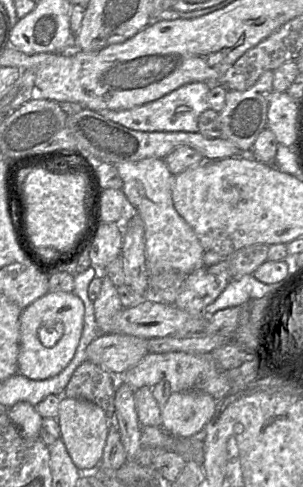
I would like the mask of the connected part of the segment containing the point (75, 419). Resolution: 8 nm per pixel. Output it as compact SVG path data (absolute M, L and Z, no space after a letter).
M61 396L57 422L61 438L75 466L79 470L88 470L99 465L110 428L110 421L104 410L86 400Z

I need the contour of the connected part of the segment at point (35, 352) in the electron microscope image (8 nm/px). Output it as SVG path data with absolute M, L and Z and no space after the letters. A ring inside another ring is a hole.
M48 292L22 311L19 319L18 373L31 380L50 379L73 359L84 324L84 304L72 292Z

